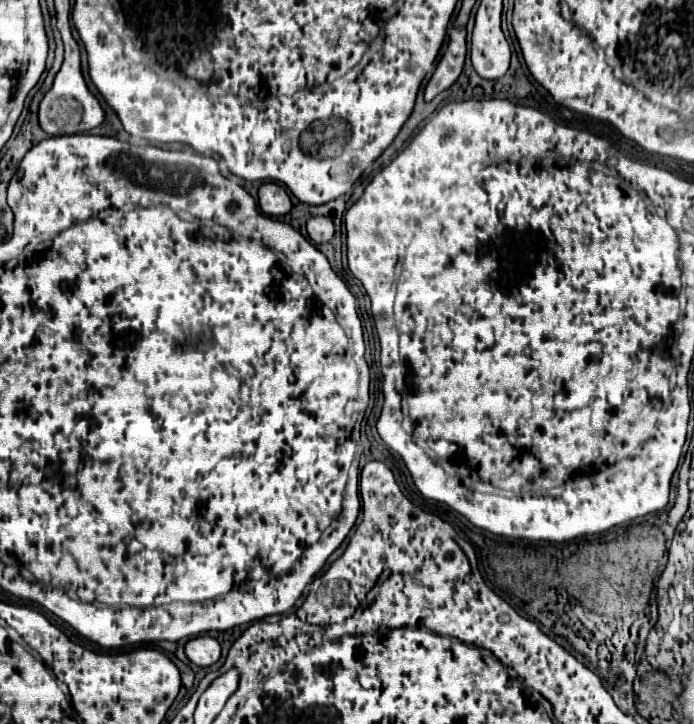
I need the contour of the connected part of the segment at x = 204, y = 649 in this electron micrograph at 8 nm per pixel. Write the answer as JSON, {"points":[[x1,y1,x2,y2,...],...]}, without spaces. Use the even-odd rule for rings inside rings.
{"points":[[209,635,193,637,185,645,185,655,189,657,191,663,195,663,199,667,209,667,209,665,215,665,219,661,221,645,217,639,209,637]]}

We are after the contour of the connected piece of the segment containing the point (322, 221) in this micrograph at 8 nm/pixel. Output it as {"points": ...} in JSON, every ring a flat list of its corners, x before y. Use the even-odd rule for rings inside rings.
{"points":[[311,217,306,222,306,230,309,240,315,244,322,244,331,241,335,227,329,217]]}

